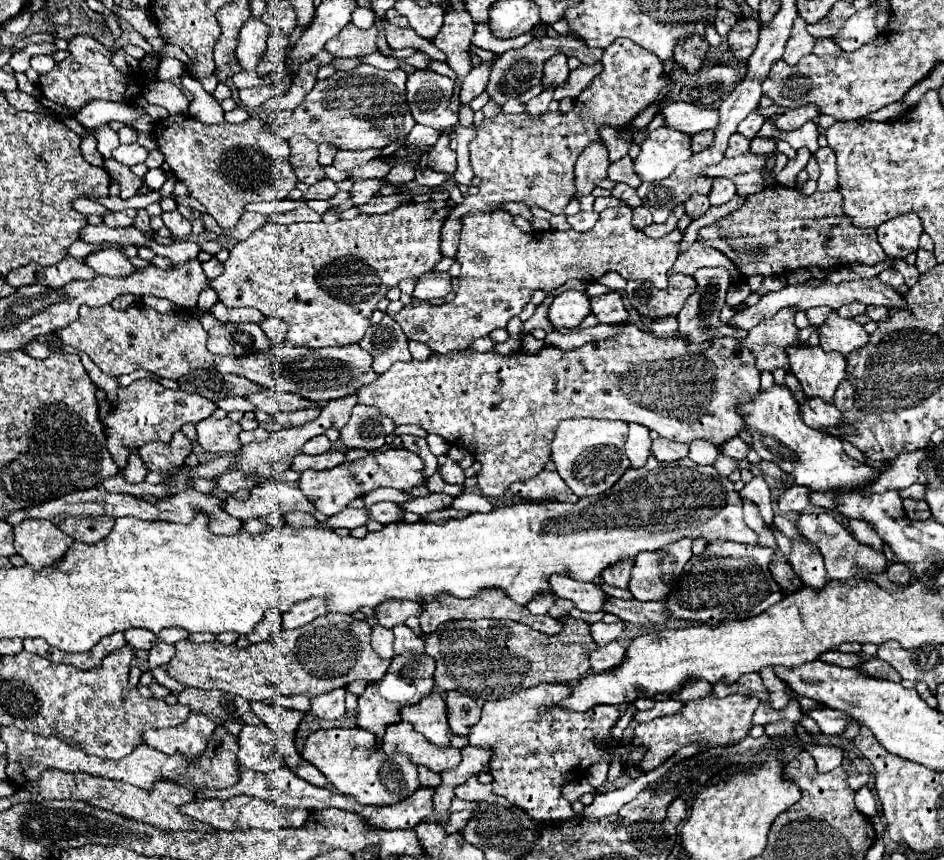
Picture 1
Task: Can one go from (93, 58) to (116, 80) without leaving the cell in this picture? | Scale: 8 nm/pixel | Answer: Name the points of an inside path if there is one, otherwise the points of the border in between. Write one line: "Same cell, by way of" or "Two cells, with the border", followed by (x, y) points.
Same cell, by way of (103, 67)

